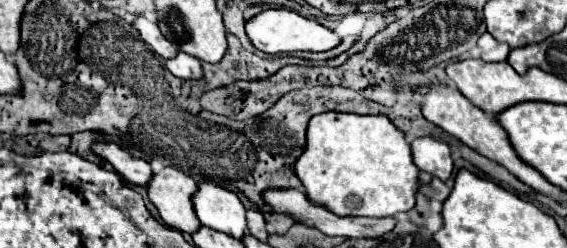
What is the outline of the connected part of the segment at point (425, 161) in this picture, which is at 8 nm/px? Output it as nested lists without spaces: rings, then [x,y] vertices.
[[[418,137],[410,143],[410,147],[414,165],[420,171],[426,171],[442,181],[452,175],[452,157],[444,141],[436,141],[432,137]]]

